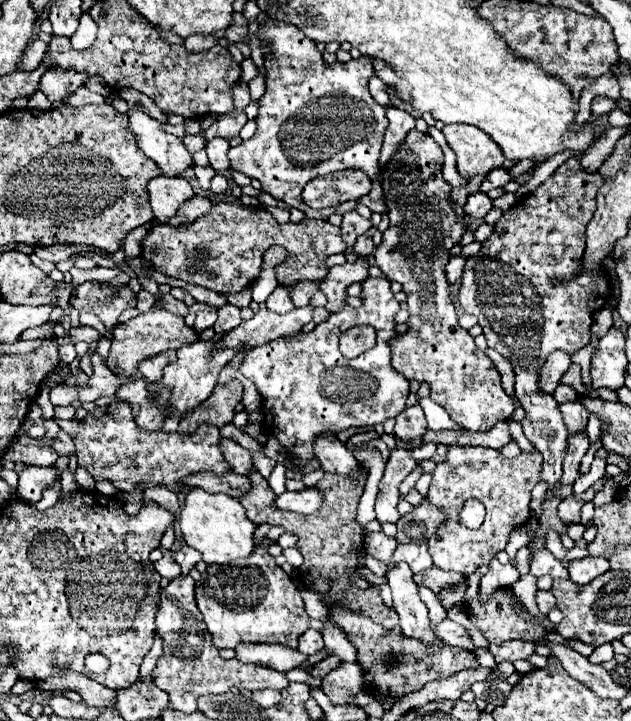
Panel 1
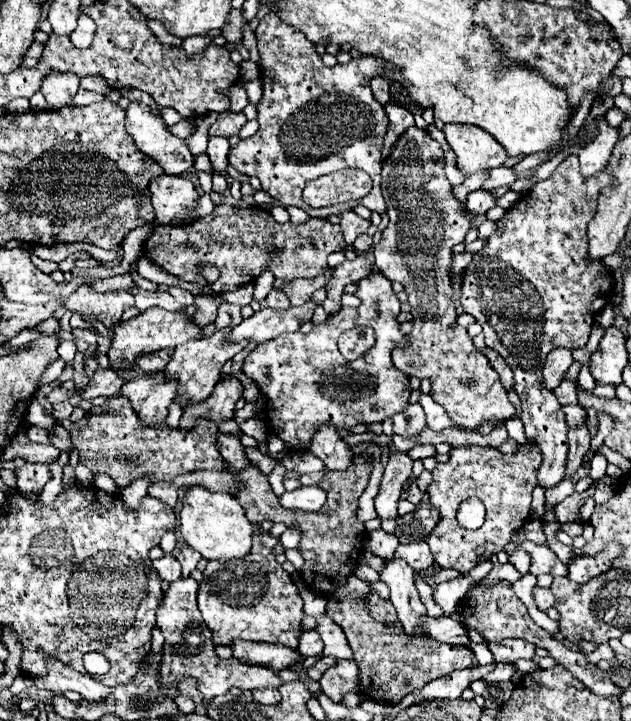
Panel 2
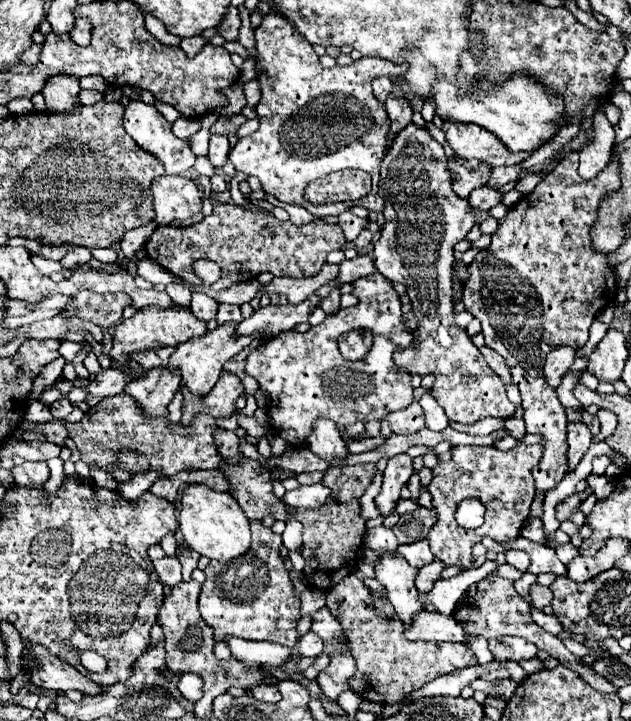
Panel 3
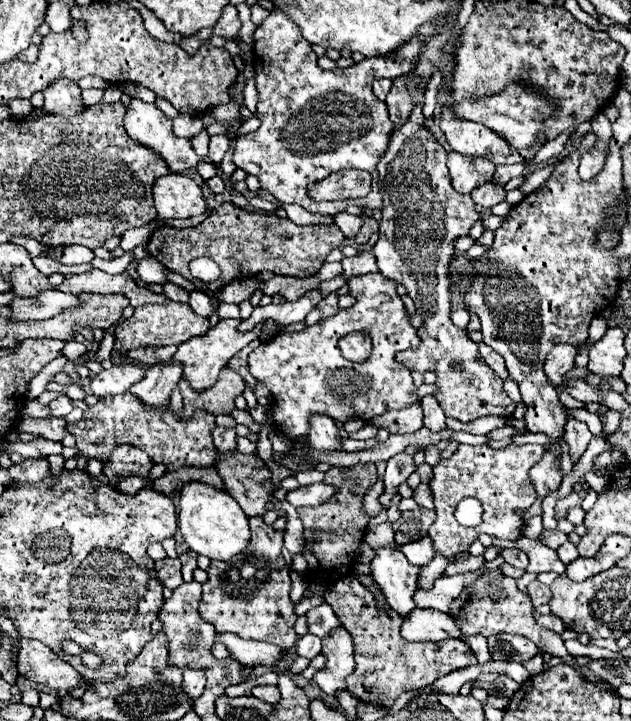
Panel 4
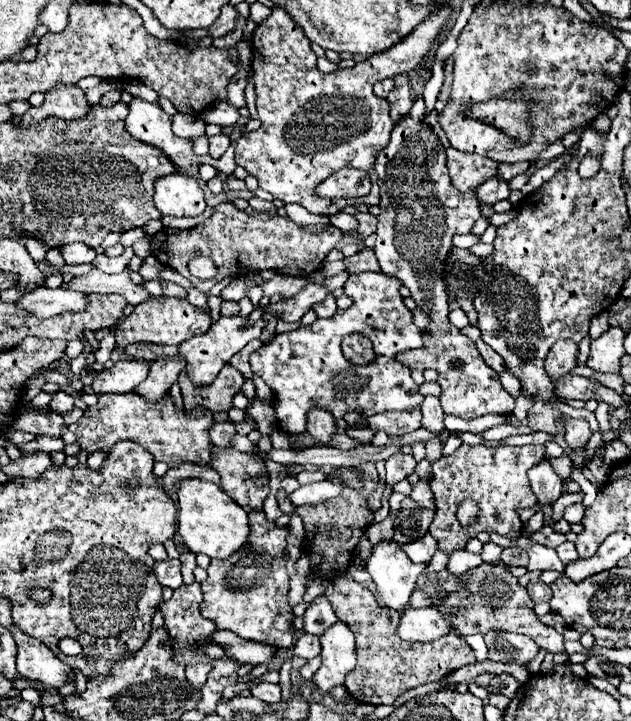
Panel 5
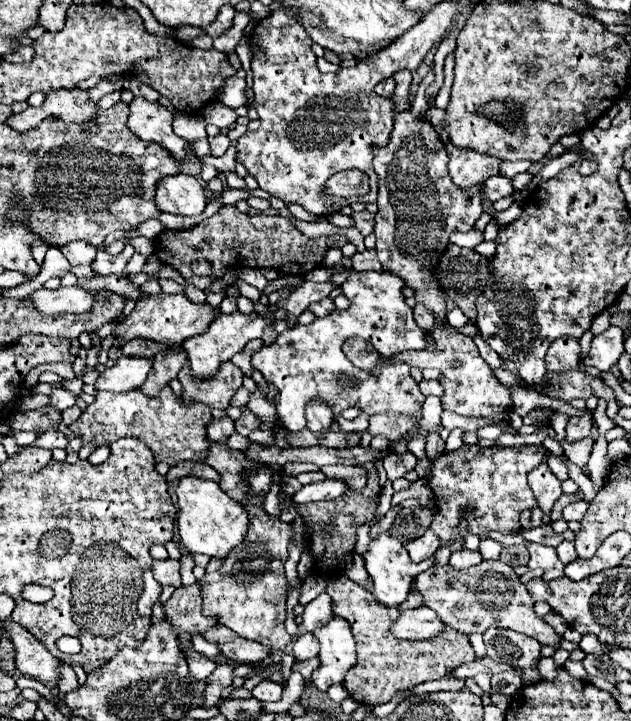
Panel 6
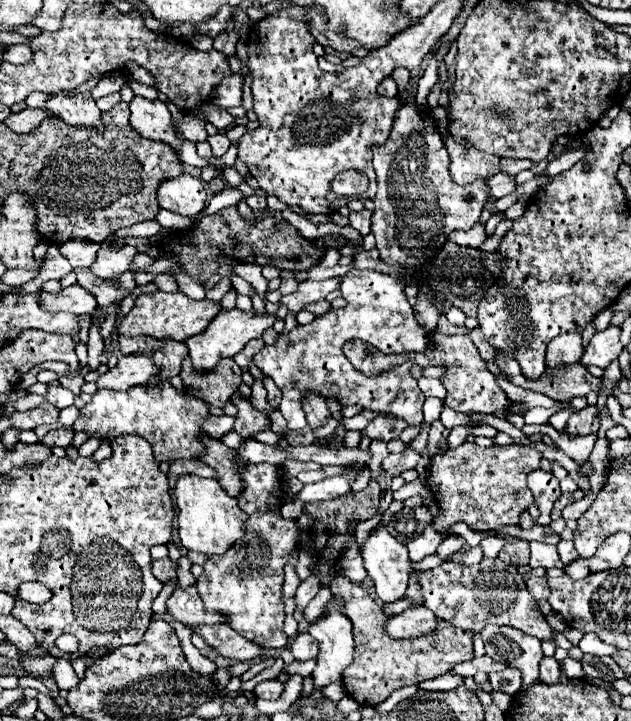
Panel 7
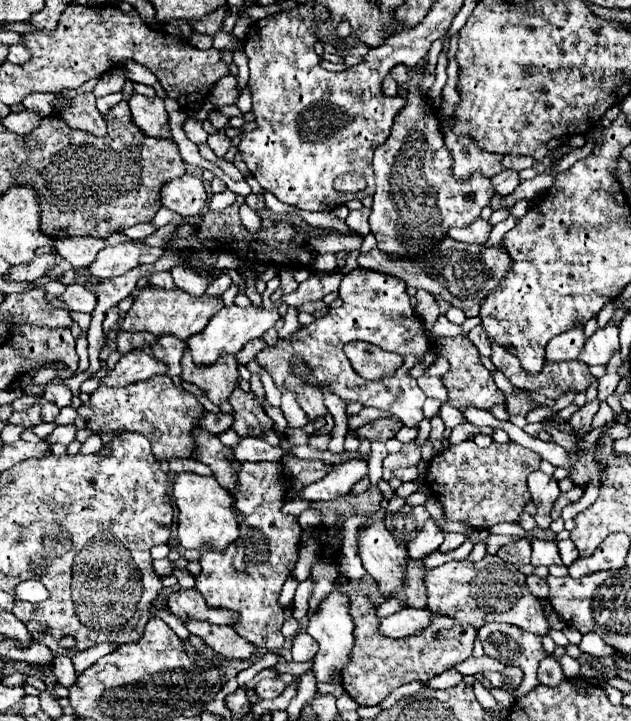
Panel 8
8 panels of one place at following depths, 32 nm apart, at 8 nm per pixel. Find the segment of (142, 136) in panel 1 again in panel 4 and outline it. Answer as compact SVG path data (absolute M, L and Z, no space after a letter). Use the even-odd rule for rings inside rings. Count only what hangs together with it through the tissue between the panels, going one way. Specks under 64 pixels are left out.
M134 98L130 102L130 106L128 106L128 112L126 112L126 118L124 118L124 128L126 128L126 132L136 142L140 142L140 144L152 148L154 152L158 152L166 160L166 164L170 166L172 172L184 172L188 168L194 168L194 166L198 166L198 162L202 158L210 162L208 156L201 157L194 152L194 148L192 148L192 144L190 144L188 138L174 136L174 132L172 132L172 120L168 120L166 114L156 104L146 104L140 98Z

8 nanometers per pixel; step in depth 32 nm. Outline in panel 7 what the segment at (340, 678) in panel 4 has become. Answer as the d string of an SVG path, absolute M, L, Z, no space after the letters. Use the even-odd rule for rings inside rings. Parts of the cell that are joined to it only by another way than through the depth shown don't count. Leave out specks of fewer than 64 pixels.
M332 596L330 602L326 604L326 612L310 624L308 632L312 638L318 640L320 644L320 652L316 656L316 668L312 672L312 678L314 678L314 684L316 688L324 688L326 684L332 684L336 680L342 678L342 672L344 668L348 668L348 664L352 664L352 656L354 656L354 638L352 638L352 622L350 618L340 612L344 608L344 600L340 596Z

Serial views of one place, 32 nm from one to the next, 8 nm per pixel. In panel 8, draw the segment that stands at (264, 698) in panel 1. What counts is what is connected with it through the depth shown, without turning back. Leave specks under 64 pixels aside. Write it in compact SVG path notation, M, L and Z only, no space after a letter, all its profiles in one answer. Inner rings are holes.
M276 676L276 678L270 678L270 680L260 680L254 690L260 698L276 698L284 692L284 688L286 688L284 682Z

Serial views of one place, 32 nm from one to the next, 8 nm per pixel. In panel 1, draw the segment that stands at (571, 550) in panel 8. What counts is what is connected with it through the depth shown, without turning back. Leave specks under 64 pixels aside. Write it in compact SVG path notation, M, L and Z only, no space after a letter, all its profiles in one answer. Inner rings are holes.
M548 532L548 536L546 536L546 548L558 558L558 560L562 560L564 556L566 556L566 548L564 548L564 544L560 542L560 536L556 534L556 532Z

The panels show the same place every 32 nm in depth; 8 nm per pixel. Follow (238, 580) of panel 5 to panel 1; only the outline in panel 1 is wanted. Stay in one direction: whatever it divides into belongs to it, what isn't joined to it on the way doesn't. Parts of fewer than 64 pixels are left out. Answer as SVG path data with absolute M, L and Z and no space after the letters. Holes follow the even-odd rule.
M262 538L248 558L224 566L208 566L202 574L196 586L196 602L216 648L236 648L240 642L276 642L296 648L300 634L308 630L308 614L304 612L300 590L276 564L274 556L268 554L272 544L274 540Z

